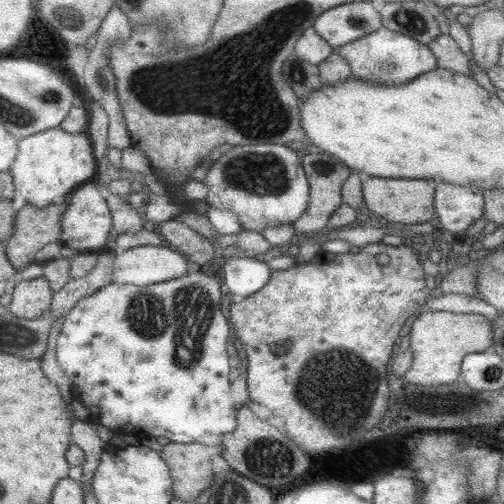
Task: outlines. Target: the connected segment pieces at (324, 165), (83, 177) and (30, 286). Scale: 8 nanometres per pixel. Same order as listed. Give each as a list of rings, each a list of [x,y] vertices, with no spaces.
[[[314,150],[318,154],[302,153],[302,166],[306,172],[309,183],[310,203],[306,212],[293,222],[295,230],[304,233],[305,236],[316,236],[329,229],[329,220],[332,213],[343,203],[341,191],[345,181],[352,170],[347,167],[338,157],[321,150]]]
[[[58,127],[22,138],[18,146],[20,152],[10,171],[16,195],[24,196],[27,204],[36,207],[54,204],[96,176],[97,160],[86,133],[70,134]]]
[[[44,276],[32,280],[19,279],[8,310],[23,319],[38,318],[51,308],[54,292]]]

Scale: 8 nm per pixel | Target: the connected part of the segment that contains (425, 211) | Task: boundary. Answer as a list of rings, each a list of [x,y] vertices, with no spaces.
[[[367,176],[361,182],[363,200],[375,216],[402,224],[425,223],[435,217],[434,192],[437,182],[431,179],[378,178]]]

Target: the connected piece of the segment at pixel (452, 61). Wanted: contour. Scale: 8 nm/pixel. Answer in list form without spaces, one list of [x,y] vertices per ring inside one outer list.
[[[441,33],[429,45],[430,51],[436,56],[437,66],[465,76],[471,75],[471,65],[466,54],[456,44],[449,33]]]

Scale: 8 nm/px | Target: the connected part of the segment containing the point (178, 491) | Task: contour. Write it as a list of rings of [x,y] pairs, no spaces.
[[[171,441],[164,445],[160,456],[168,464],[173,480],[173,492],[176,498],[182,498],[184,502],[193,502],[206,488],[209,488],[214,481],[214,471],[212,470],[212,458],[214,454],[222,454],[224,446],[209,445],[200,442],[177,443]]]

